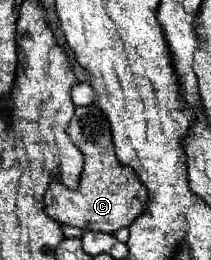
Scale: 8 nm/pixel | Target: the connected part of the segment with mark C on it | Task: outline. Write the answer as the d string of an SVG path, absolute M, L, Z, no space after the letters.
M94 104L76 108L68 134L84 154L84 170L76 188L80 196L72 196L70 188L48 188L44 194L44 212L56 222L70 224L80 230L114 234L118 228L130 226L146 210L148 190L140 182L138 174L134 174L134 168L116 158L106 116Z

